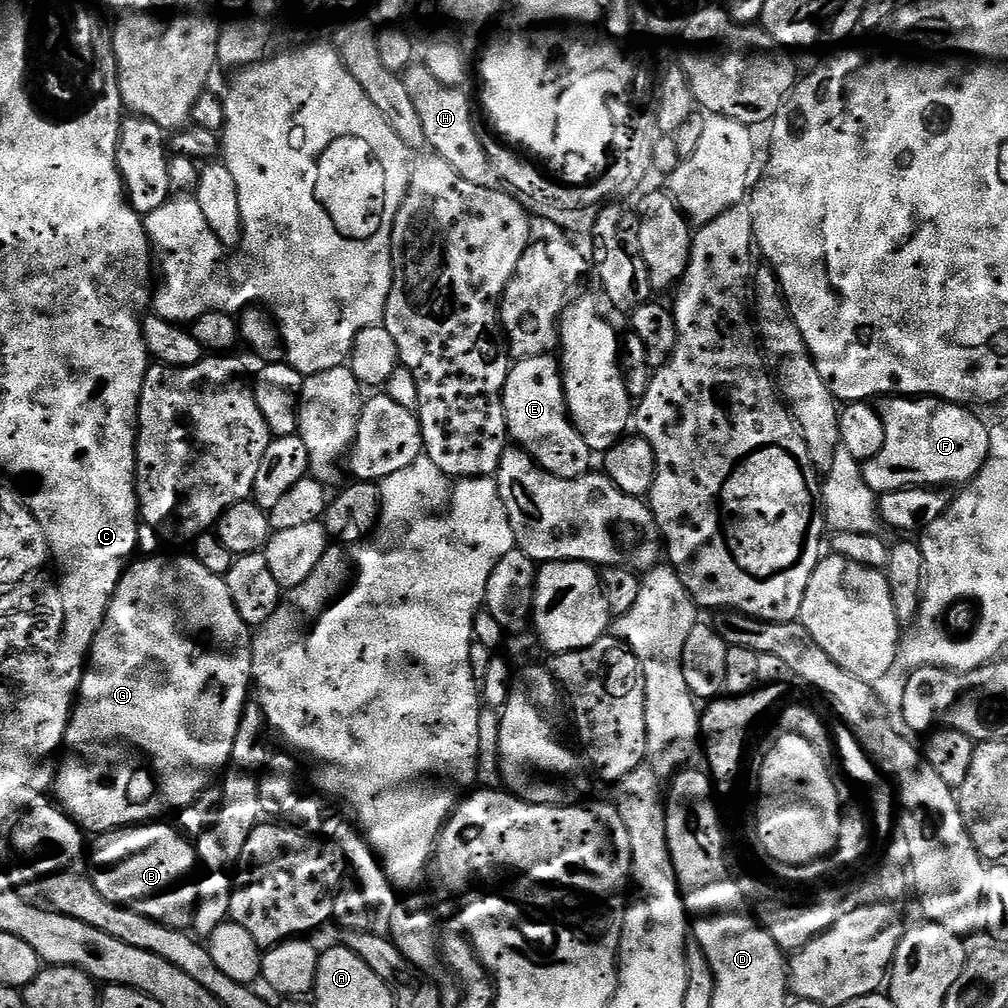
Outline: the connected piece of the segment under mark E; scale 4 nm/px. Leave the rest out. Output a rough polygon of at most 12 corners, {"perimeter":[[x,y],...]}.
{"perimeter":[[555,355],[509,367],[509,437],[550,474],[593,467]]}

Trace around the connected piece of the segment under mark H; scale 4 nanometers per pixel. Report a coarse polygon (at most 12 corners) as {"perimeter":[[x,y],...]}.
{"perimeter":[[422,62],[403,73],[424,144],[466,182],[490,165],[469,93]]}

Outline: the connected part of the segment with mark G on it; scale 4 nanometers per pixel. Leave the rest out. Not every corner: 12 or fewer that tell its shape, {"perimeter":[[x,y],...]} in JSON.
{"perimeter":[[191,554],[129,564],[54,793],[88,834],[227,769],[253,633]]}

